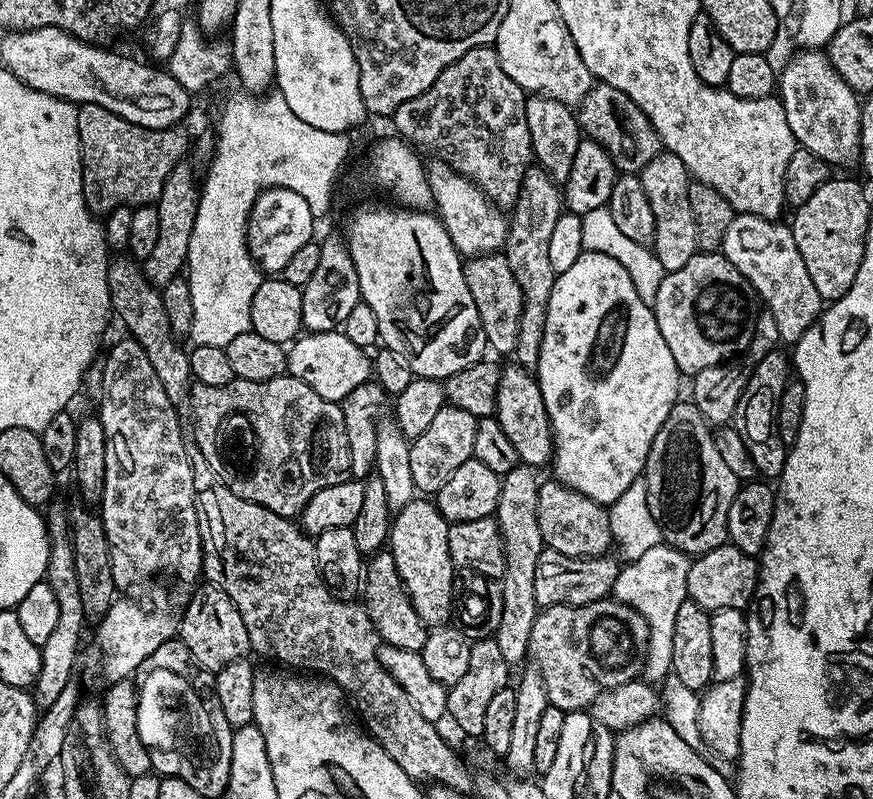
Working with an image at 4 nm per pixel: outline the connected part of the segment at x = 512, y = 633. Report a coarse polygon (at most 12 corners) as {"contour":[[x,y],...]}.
{"contour":[[517,466],[494,513],[504,543],[502,614],[494,638],[509,666],[525,663],[541,610],[534,570],[541,481]]}

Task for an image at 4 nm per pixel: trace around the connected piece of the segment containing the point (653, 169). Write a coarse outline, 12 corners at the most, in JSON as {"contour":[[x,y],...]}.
{"contour":[[663,150],[638,175],[665,273],[698,251],[688,168]]}

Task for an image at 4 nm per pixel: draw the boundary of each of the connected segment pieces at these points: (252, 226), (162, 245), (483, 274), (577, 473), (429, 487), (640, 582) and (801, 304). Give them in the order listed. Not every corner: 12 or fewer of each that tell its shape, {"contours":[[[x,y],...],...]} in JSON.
{"contours":[[[264,188],[248,215],[248,253],[283,273],[313,243],[302,194]],[[181,162],[156,199],[158,242],[142,262],[163,286],[185,271],[201,185]],[[502,254],[463,265],[491,351],[518,344],[522,290]],[[630,274],[557,275],[534,371],[555,479],[609,506],[682,374]],[[445,403],[409,443],[417,493],[473,459],[477,419]],[[661,543],[621,567],[611,595],[648,623],[643,679],[672,671],[690,556]],[[733,215],[722,255],[794,342],[820,317],[787,223]]]}

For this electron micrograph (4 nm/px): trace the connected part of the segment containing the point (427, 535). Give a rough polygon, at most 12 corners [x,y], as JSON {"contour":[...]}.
{"contour":[[413,498],[391,521],[390,551],[429,629],[454,616],[448,525]]}

